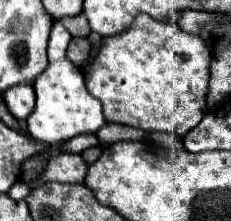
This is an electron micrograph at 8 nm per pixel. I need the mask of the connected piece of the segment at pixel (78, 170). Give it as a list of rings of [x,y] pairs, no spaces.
[[[60,152],[48,160],[48,166],[38,182],[62,182],[62,184],[82,184],[88,164],[80,154]]]

